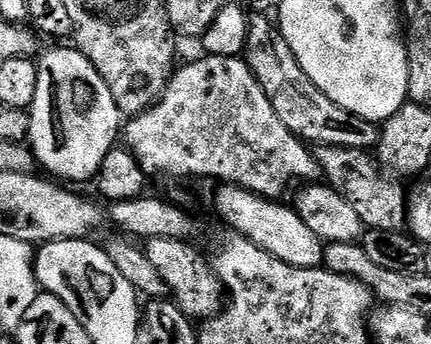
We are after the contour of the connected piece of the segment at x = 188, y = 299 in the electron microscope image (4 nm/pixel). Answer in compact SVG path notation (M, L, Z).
M150 238L146 242L146 255L154 266L154 272L158 272L168 289L171 301L189 318L207 320L220 313L226 292L209 259L205 255L203 258L194 247L188 245L192 244L178 238Z

